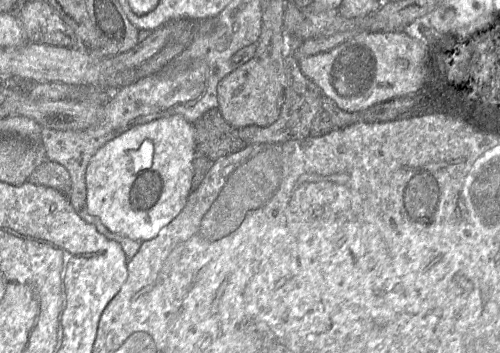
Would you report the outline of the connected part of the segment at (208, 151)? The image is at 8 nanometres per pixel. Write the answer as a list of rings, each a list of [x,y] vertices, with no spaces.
[[[218,108],[205,112],[193,127],[196,152],[213,162],[246,146],[238,136],[238,129],[223,118]]]

